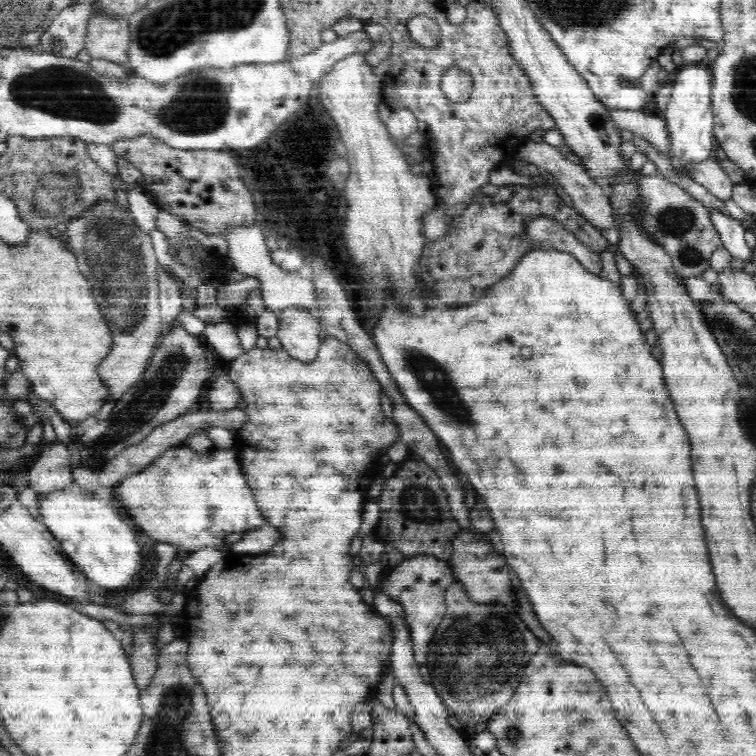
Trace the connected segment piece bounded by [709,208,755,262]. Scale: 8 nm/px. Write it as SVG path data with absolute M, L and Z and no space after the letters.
M716 208L710 209L709 215L723 247L730 252L731 256L733 258L741 258L746 262L751 260L755 248L750 248L744 241L746 230L742 223Z

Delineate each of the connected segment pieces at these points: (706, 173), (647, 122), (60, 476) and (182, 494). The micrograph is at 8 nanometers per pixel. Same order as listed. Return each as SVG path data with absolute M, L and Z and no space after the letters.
M713 158L699 164L694 164L694 170L690 171L692 179L696 184L707 188L707 191L720 200L730 200L733 186L728 173L723 169L718 160Z
M610 109L610 113L621 131L628 130L633 136L643 138L667 160L669 140L662 115L651 116L639 110L625 111L624 109Z
M48 444L28 472L28 484L37 498L50 489L70 488L73 484L71 460L75 455L64 444Z
M184 444L164 451L153 461L141 472L124 477L120 486L114 488L116 498L130 512L129 518L134 518L134 522L130 522L150 534L149 539L174 545L178 552L192 554L204 548L212 548L218 551L227 550L231 554L226 542L227 536L232 532L244 532L244 528L260 528L268 524L268 520L264 520L264 516L260 516L260 510L256 508L252 490L248 488L248 484L244 484L244 474L240 472L240 464L236 464L234 448L218 450L212 456L204 456L192 452Z

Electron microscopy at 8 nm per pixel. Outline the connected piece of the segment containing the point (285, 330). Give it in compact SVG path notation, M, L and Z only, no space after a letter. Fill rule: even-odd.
M289 305L278 314L277 337L296 360L312 361L320 348L321 324L317 315L306 307Z

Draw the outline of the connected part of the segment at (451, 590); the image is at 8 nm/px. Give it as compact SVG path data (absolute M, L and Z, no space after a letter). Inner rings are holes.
M455 580L445 592L445 616L429 644L425 666L431 676L429 684L440 695L455 720L475 726L487 723L494 712L500 712L500 708L512 698L512 692L517 690L528 660L538 652L542 644L532 636L522 620L516 620L515 613L504 610L504 606L499 604L472 602L465 594L464 586Z

